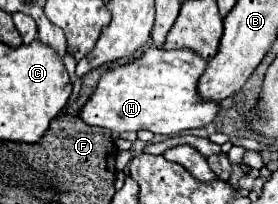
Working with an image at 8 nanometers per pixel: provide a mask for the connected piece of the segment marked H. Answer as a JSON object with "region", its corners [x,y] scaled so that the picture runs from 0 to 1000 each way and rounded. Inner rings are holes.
{"region":[[[540,225],[489,304],[396,343],[360,382],[345,451],[288,539],[288,578],[403,647],[540,637],[583,667],[748,618],[784,578],[799,500],[741,490],[712,451],[712,392],[741,324],[748,294],[683,235],[597,245]]]}

